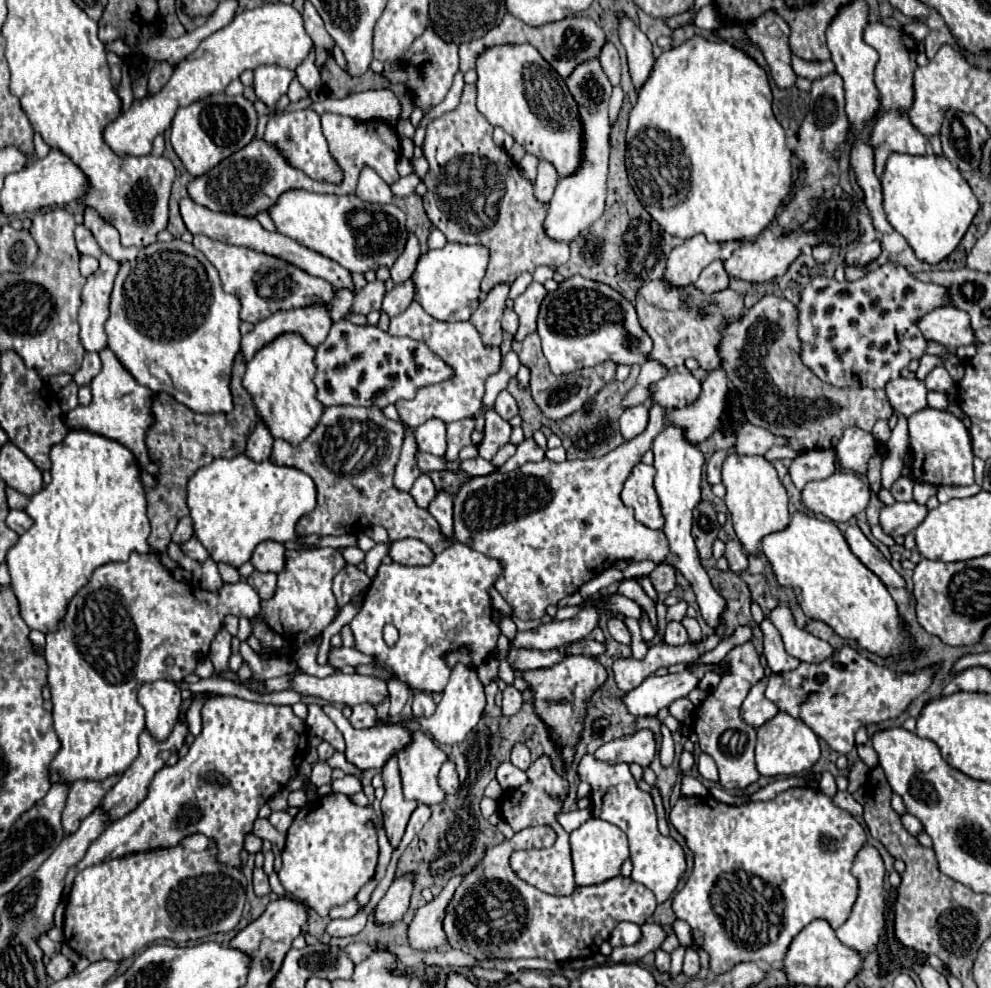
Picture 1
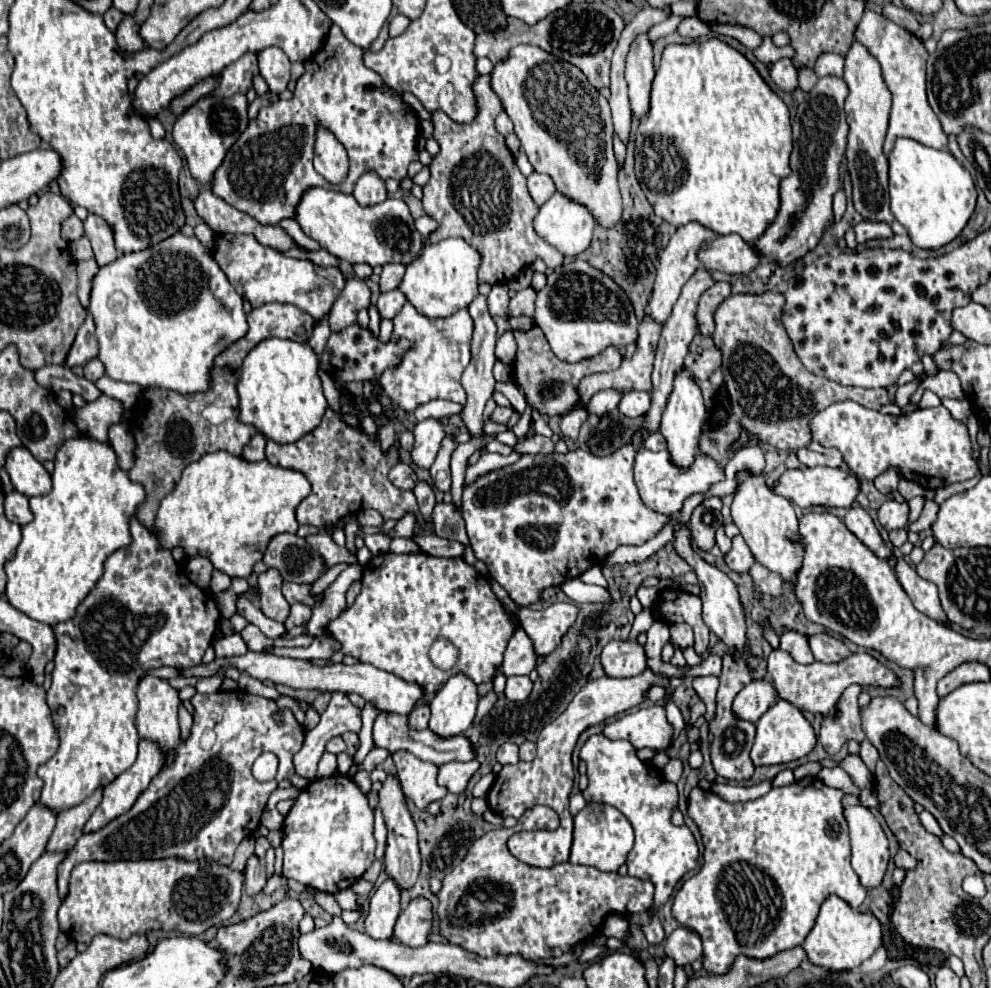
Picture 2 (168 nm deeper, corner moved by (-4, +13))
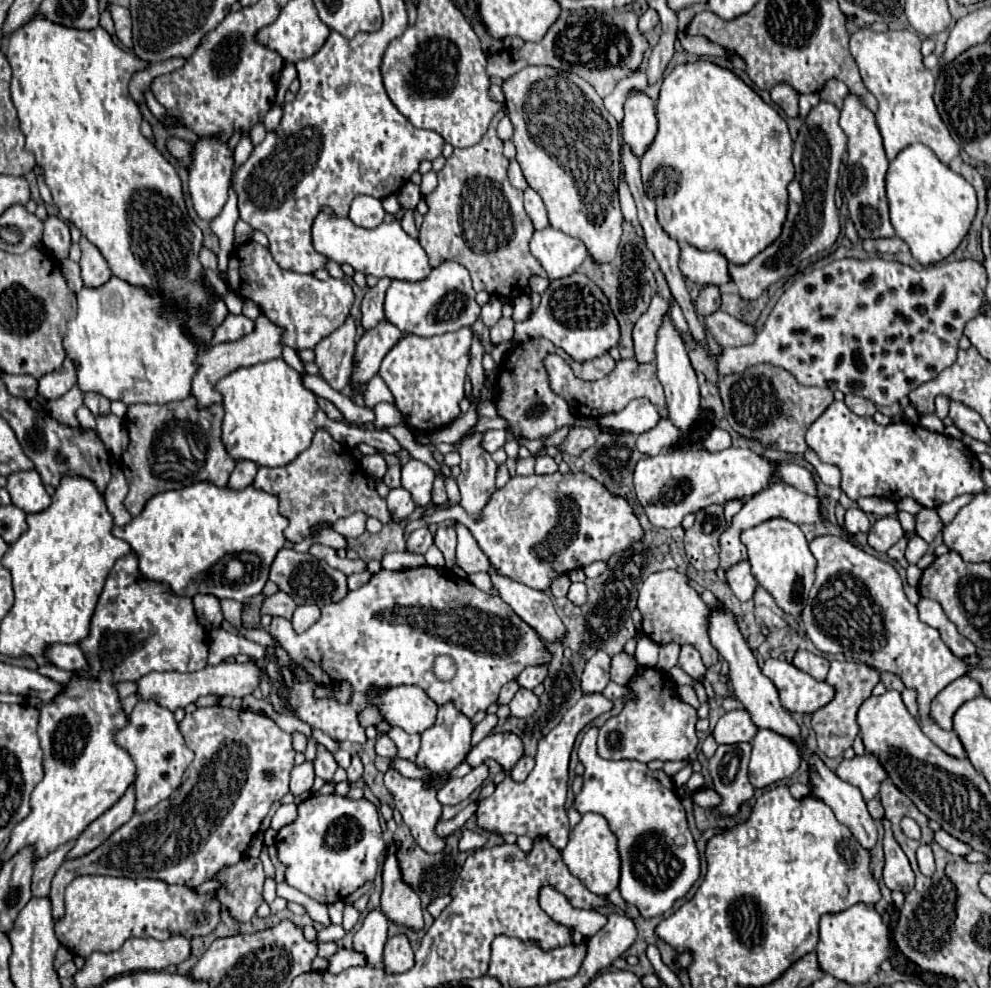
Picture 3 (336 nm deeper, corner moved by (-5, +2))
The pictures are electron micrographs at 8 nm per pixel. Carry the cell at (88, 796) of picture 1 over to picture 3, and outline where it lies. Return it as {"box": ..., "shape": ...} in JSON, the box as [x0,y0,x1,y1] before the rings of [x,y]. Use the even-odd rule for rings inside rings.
{"box":[31,841,73,897],"shape":[[[73,841],[57,847],[45,859],[41,859],[33,865],[33,881],[31,881],[31,895],[33,897],[47,897],[49,895],[53,875],[59,869],[59,865],[63,863],[65,855],[71,851],[71,847],[73,847]]]}

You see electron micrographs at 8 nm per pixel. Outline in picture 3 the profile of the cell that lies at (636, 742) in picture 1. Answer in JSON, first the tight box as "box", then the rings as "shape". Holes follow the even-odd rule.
{"box":[597,667,697,763],"shape":[[[639,667],[633,677],[627,683],[627,689],[633,693],[631,699],[623,699],[623,709],[619,715],[607,719],[607,723],[599,729],[599,739],[597,739],[597,753],[603,759],[619,761],[619,759],[631,759],[631,761],[641,761],[649,763],[653,759],[659,761],[681,761],[687,759],[695,749],[697,749],[697,735],[695,735],[695,723],[697,723],[697,711],[683,703],[681,697],[677,695],[677,685],[669,677],[669,673],[657,669],[657,667]]]}

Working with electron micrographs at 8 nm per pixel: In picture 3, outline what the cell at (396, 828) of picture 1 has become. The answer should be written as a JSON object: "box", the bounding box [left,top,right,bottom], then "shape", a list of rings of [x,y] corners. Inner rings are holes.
{"box":[381,847,425,931],"shape":[[[389,847],[389,855],[383,865],[383,893],[381,911],[387,919],[399,927],[421,931],[425,927],[423,909],[417,893],[401,881],[401,869],[395,859],[395,847]]]}

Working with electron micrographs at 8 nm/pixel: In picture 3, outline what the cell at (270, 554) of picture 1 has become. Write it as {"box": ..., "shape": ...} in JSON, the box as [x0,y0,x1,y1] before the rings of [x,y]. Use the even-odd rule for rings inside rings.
{"box":[271,549,349,607],"shape":[[[281,549],[271,565],[271,581],[275,581],[281,591],[289,593],[289,597],[293,597],[293,601],[297,601],[297,605],[317,605],[317,607],[325,607],[329,603],[339,603],[341,599],[345,599],[345,595],[349,593],[347,587],[347,577],[329,567],[325,561],[313,557],[311,553],[297,553],[293,549]]]}

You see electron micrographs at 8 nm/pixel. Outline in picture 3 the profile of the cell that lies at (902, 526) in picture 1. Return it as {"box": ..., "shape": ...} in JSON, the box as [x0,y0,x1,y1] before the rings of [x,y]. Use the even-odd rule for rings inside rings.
{"box":[867,517,903,553],"shape":[[[881,517],[877,519],[867,535],[869,547],[879,553],[885,553],[891,545],[895,545],[903,537],[903,529],[895,517]]]}

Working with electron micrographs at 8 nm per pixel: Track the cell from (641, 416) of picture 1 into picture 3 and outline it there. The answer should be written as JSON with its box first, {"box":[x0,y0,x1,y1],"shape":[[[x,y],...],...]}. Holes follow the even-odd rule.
{"box":[599,399,661,435],"shape":[[[633,399],[623,411],[605,415],[599,419],[599,423],[605,427],[611,427],[611,429],[641,435],[641,433],[653,429],[659,423],[659,419],[661,417],[657,413],[657,407],[649,399]]]}

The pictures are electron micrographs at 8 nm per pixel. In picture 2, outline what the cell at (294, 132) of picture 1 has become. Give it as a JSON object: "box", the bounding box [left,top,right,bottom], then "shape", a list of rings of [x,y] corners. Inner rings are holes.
{"box":[314,122,348,184],"shape":[[[320,122],[316,124],[314,168],[330,184],[342,184],[346,180],[346,176],[348,176],[348,154],[344,150],[344,146]]]}

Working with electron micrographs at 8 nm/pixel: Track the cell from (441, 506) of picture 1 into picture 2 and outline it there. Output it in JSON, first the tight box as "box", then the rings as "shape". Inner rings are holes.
{"box":[432,502,470,546],"shape":[[[438,502],[434,506],[432,520],[434,520],[434,534],[436,536],[456,540],[456,542],[468,546],[470,540],[468,540],[466,530],[464,530],[464,518],[452,502]]]}

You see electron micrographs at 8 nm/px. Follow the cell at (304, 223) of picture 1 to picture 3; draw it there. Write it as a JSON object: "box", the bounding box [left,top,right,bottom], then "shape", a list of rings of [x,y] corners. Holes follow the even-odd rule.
{"box":[313,209,431,281],"shape":[[[323,209],[313,223],[313,247],[325,253],[335,263],[349,263],[355,271],[375,275],[377,279],[401,279],[401,281],[423,281],[431,273],[431,265],[425,249],[419,241],[401,229],[399,221],[385,221],[375,229],[361,229],[349,221],[349,217],[333,217],[329,209]]]}

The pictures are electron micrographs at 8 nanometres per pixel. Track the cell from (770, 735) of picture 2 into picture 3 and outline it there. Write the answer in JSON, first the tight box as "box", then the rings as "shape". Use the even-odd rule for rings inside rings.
{"box":[749,729,799,789],"shape":[[[759,729],[751,739],[751,747],[753,753],[749,763],[749,781],[755,789],[763,789],[781,779],[787,779],[799,769],[799,747],[779,733]]]}

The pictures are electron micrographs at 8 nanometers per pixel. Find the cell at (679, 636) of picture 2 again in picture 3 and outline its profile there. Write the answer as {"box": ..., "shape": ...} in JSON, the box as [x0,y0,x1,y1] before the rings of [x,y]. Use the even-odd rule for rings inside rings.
{"box":[677,645,707,683],"shape":[[[683,645],[683,647],[681,647],[681,655],[679,655],[679,661],[677,661],[677,667],[681,667],[681,669],[683,669],[687,675],[691,675],[695,681],[703,683],[703,677],[705,677],[707,667],[703,665],[699,651],[693,649],[691,645]]]}

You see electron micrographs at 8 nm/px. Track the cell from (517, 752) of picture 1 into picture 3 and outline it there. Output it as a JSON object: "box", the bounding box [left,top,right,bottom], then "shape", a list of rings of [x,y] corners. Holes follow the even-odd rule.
{"box":[509,757,535,783],"shape":[[[521,757],[521,759],[515,763],[515,767],[509,771],[509,777],[511,777],[513,781],[521,783],[521,781],[527,779],[527,775],[529,775],[531,769],[533,769],[533,765],[535,765],[535,759],[533,759],[533,757]]]}

